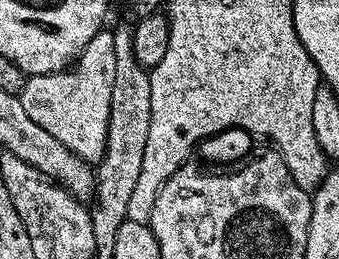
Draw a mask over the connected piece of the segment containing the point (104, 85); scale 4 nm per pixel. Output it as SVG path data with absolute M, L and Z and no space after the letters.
M103 27L96 35L92 35L92 39L82 49L82 54L78 56L78 60L70 66L69 69L62 69L58 73L49 73L43 77L31 77L27 76L26 85L22 88L20 94L22 102L24 103L24 112L26 112L30 118L33 119L39 127L44 127L44 131L48 131L48 135L52 135L53 138L58 139L64 147L68 147L68 151L80 158L82 161L89 161L96 163L104 155L106 150L106 136L108 135L108 111L112 105L112 75L116 75L116 59L114 58L114 35L109 28Z

